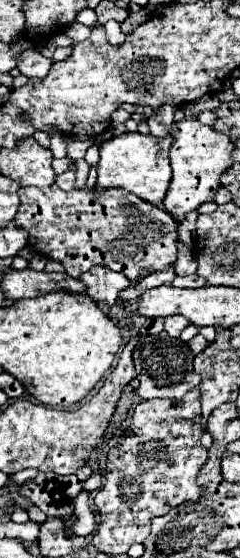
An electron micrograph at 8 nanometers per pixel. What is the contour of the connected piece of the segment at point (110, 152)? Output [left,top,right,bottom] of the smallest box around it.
[95,133,173,209]

